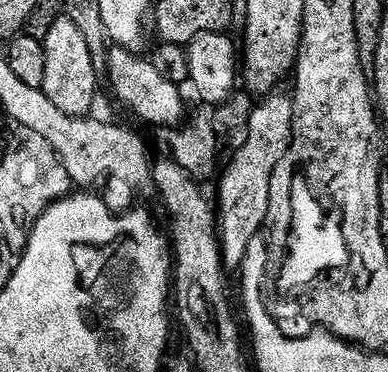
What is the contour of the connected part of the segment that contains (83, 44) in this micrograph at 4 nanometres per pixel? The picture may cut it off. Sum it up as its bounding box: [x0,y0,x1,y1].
[41,16,97,117]

